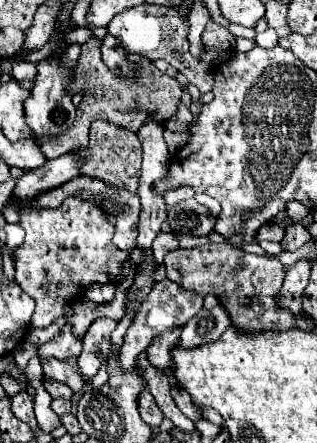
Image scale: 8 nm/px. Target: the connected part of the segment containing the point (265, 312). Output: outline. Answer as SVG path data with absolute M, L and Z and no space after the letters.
M205 245L169 251L163 259L167 279L201 295L213 293L227 309L231 323L243 331L285 331L295 327L295 317L277 303L285 267L275 255L253 255L231 245Z

